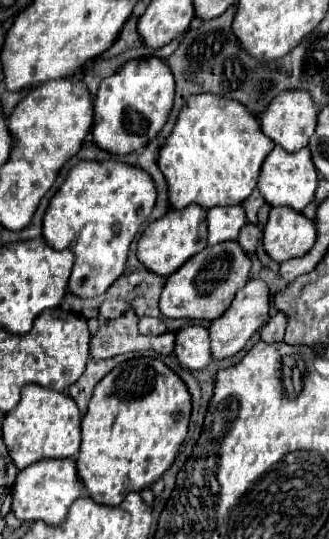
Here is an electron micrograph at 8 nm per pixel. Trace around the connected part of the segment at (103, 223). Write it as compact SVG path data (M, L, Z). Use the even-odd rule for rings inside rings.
M79 161L67 175L65 183L59 187L49 203L43 217L43 239L53 249L69 249L75 253L73 273L69 277L69 291L77 297L101 297L113 281L125 269L129 245L133 243L139 227L149 217L155 207L157 187L147 171L121 161Z

